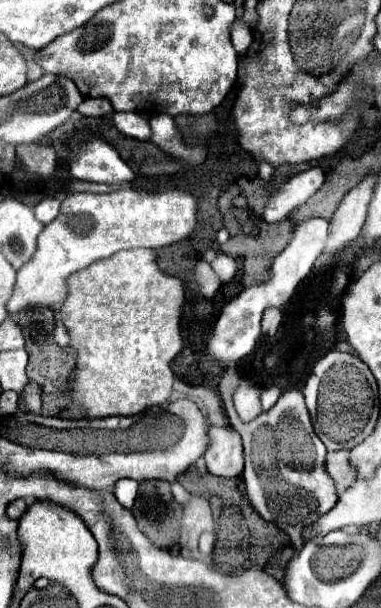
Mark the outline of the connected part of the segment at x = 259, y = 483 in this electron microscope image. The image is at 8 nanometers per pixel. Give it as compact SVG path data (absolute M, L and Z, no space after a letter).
M272 407L270 411L266 411L266 413L258 415L258 417L256 417L256 419L252 419L250 423L242 423L242 427L238 429L238 433L242 435L242 441L244 441L244 459L246 459L246 467L244 467L244 483L246 483L246 495L248 495L250 503L252 503L252 507L260 513L260 517L264 517L266 521L276 523L282 531L286 531L286 533L290 535L292 545L294 545L294 541L296 541L296 543L300 543L300 541L302 541L302 539L300 539L300 531L302 531L304 527L312 525L312 523L314 523L320 515L328 513L328 511L330 511L330 509L338 503L336 485L334 485L332 477L328 475L326 465L324 465L324 463L326 463L326 447L324 447L324 443L318 439L318 435L314 433L314 427L312 427L310 415L296 415L296 411L300 411L300 407Z

